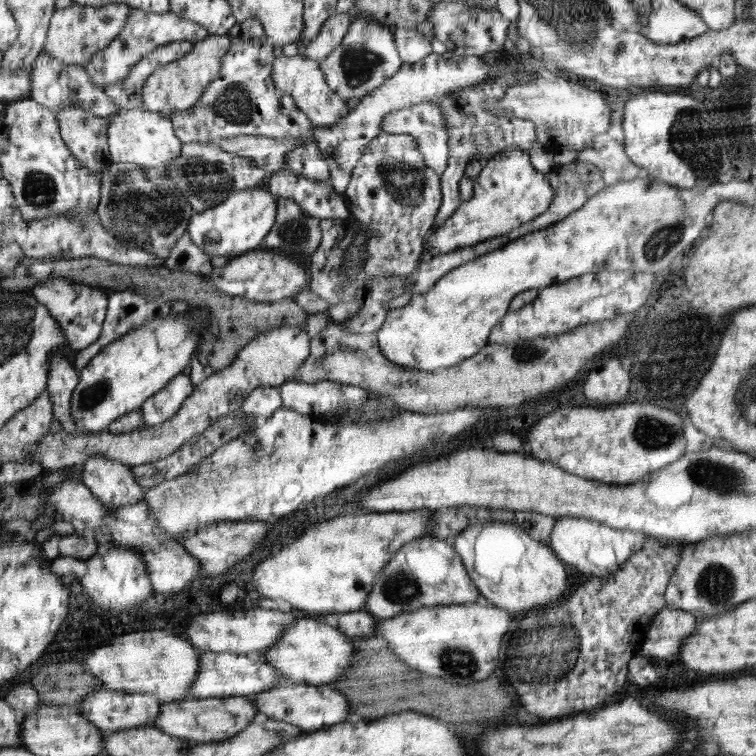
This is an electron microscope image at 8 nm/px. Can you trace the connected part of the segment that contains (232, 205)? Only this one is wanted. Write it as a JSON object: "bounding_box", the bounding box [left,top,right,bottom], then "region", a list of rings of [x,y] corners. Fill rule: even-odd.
{"bounding_box":[186,187,279,256],"region":[[[254,187],[234,194],[214,209],[195,213],[186,228],[192,241],[206,254],[235,256],[261,248],[267,235],[277,222],[279,204],[268,188]]]}

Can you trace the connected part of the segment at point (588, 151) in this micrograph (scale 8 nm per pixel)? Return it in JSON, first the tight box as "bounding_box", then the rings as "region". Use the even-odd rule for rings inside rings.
{"bounding_box":[577,133,644,186],"region":[[[606,133],[596,135],[580,151],[577,160],[594,164],[600,170],[606,186],[629,181],[644,174],[640,166],[630,160],[624,146]]]}

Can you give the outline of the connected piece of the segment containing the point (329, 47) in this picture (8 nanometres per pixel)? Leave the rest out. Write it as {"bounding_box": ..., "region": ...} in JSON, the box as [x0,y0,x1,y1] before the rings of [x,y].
{"bounding_box":[304,11,352,62],"region":[[[349,11],[340,14],[332,13],[332,16],[320,27],[318,35],[304,48],[306,57],[320,62],[332,53],[348,32],[350,16],[352,14]]]}

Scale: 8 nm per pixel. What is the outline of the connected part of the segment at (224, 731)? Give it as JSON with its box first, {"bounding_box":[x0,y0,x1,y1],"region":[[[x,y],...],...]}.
{"bounding_box":[152,697,258,743],"region":[[[249,697],[194,699],[186,698],[184,702],[170,702],[164,704],[164,710],[160,710],[160,718],[152,725],[173,738],[182,740],[197,740],[200,743],[221,742],[233,738],[258,714],[255,703]]]}

